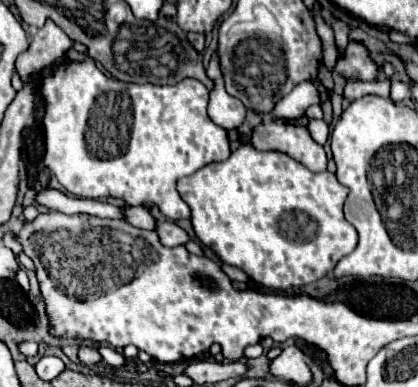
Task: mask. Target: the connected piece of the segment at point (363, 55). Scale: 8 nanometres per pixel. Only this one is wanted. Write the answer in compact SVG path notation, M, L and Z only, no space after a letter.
M349 42L345 58L339 58L337 72L349 80L375 80L377 66L371 62L365 46Z

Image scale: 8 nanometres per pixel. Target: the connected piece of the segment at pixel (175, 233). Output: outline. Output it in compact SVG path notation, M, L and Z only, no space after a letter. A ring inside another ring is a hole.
M159 222L157 234L165 246L183 246L189 242L189 234L175 222Z

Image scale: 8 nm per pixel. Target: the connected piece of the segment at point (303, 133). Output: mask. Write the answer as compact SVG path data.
M263 122L253 130L251 144L257 150L279 150L307 166L311 172L327 170L327 156L321 144L317 144L307 126L295 126L287 122Z

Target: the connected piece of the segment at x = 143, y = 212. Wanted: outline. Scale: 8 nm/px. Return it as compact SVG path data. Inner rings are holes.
M131 206L131 208L123 208L127 222L131 222L137 228L145 228L145 230L155 230L157 220L153 218L153 214L149 212L149 208L145 206Z

